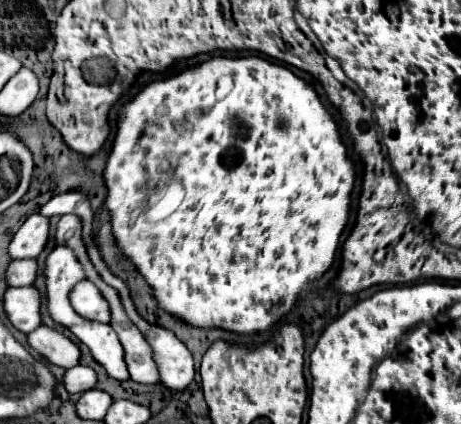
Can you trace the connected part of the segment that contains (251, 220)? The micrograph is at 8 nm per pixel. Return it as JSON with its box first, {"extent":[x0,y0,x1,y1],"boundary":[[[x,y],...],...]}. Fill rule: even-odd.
{"extent":[105,57,355,333],"boundary":[[[213,57],[193,69],[179,73],[179,75],[149,83],[133,101],[129,101],[121,109],[117,137],[115,137],[107,167],[105,167],[105,183],[107,183],[107,191],[109,191],[105,205],[111,213],[113,233],[117,237],[119,247],[137,265],[137,269],[141,271],[145,281],[153,287],[155,299],[161,303],[161,307],[165,311],[169,311],[169,313],[173,313],[197,327],[221,327],[221,329],[235,331],[235,333],[255,333],[255,331],[269,329],[275,321],[281,319],[281,315],[291,311],[303,285],[309,283],[311,279],[315,279],[317,275],[325,273],[331,267],[331,263],[335,259],[337,245],[339,245],[339,235],[347,223],[349,203],[351,203],[349,195],[353,189],[353,181],[355,181],[353,161],[347,159],[345,145],[341,143],[341,137],[337,131],[337,121],[335,121],[333,113],[329,113],[329,109],[319,101],[317,93],[313,91],[313,87],[309,83],[305,83],[303,79],[293,75],[287,67],[281,67],[281,65],[261,59],[261,57],[241,57],[241,59]],[[221,75],[229,75],[233,79],[233,89],[229,91],[227,97],[217,99],[215,89],[217,89],[217,81]],[[159,139],[172,141],[172,146],[175,147],[173,153],[179,155],[179,159],[177,159],[179,163],[173,169],[173,175],[183,183],[185,199],[171,217],[167,217],[163,221],[147,221],[145,219],[145,209],[149,207],[147,202],[160,182],[156,179],[157,169],[151,173],[149,167],[145,165],[145,153],[146,150],[149,150],[149,159],[153,159],[156,156],[156,145],[158,146]]]}

